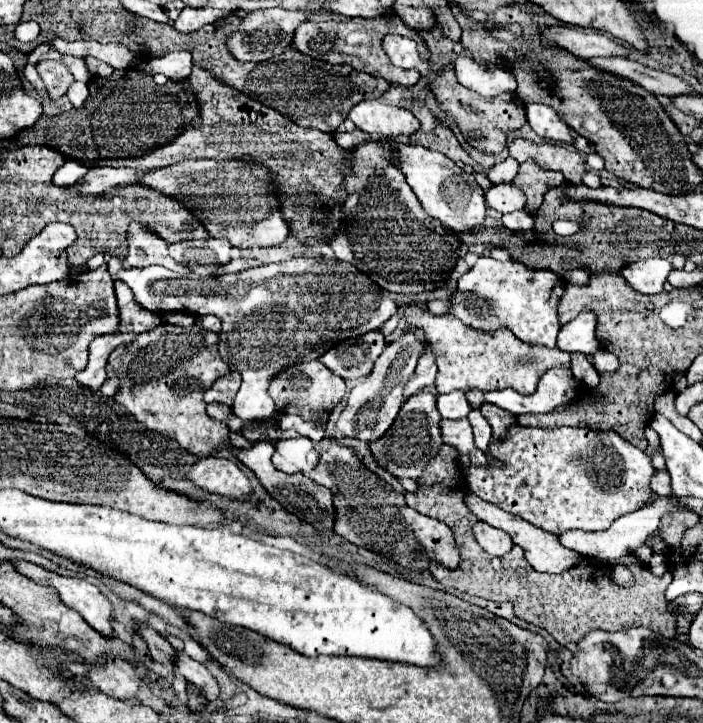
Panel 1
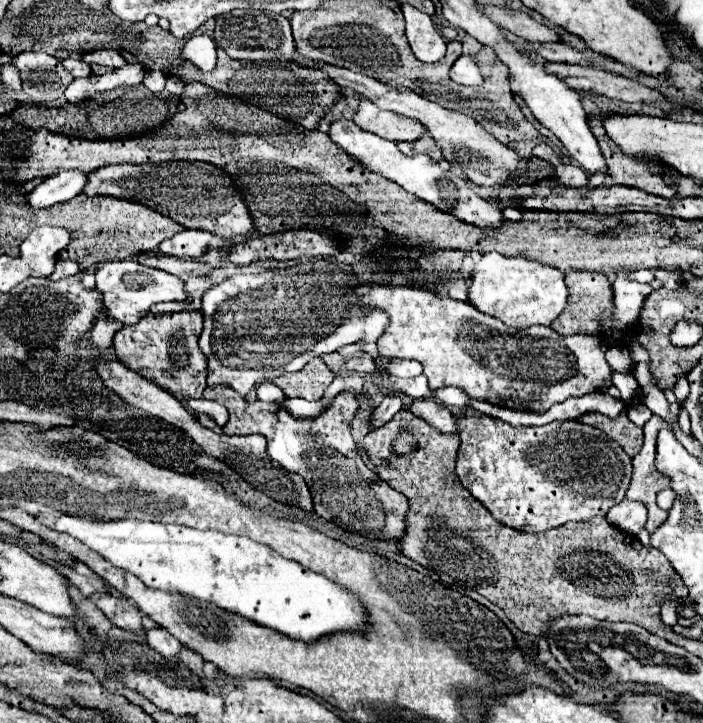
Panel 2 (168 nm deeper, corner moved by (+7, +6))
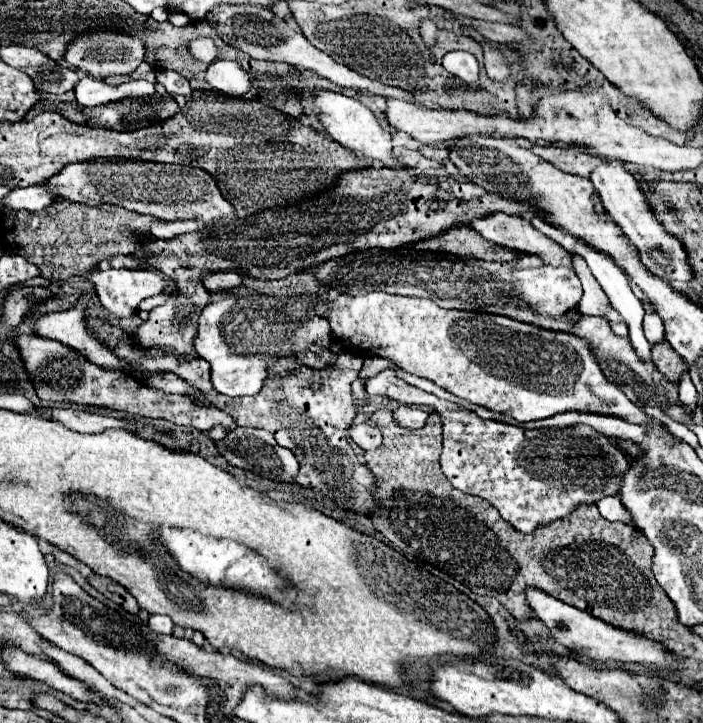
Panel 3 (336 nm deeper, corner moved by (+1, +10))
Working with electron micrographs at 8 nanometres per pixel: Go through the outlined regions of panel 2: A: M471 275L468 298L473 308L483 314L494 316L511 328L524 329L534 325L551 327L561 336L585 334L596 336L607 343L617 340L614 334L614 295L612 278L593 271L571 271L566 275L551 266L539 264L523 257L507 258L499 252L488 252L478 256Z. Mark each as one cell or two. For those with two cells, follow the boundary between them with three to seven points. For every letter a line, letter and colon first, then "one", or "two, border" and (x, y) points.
A: two, border (565, 275), (566, 305), (551, 322), (551, 326)

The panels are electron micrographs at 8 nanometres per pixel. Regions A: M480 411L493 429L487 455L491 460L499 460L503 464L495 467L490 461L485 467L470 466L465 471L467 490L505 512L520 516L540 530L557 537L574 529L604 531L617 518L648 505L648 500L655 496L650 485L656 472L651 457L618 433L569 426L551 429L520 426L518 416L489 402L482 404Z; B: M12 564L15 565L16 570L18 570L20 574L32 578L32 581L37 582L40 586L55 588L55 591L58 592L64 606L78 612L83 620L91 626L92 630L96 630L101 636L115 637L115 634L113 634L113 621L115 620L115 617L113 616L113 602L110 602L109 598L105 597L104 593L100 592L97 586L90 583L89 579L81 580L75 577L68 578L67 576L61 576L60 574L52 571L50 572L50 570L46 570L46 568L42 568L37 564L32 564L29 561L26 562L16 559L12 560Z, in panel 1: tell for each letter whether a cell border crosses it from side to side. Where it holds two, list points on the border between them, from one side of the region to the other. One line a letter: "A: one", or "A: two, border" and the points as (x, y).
A: two, border (517, 424), (515, 423), (502, 439), (492, 441)
B: one

